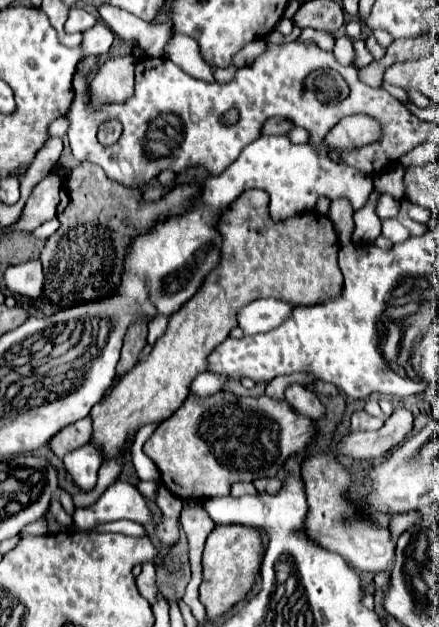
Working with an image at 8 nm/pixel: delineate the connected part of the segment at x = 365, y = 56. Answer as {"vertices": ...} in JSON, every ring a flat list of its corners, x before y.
{"vertices":[[355,40,353,42,355,44,355,52,357,52,357,62,355,62,355,66,357,68,363,68,363,66,367,66,371,60,373,60,373,54,369,52,369,48,365,46,365,40]]}

